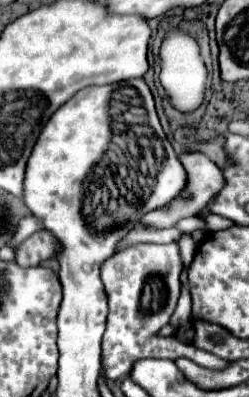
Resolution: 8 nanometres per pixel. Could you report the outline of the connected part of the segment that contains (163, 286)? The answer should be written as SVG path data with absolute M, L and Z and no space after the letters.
M177 241L167 245L139 243L101 263L101 281L105 285L105 293L109 299L109 317L101 351L101 367L105 377L109 379L127 377L131 365L143 357L165 357L165 359L187 357L207 369L229 367L229 361L211 355L207 351L183 345L179 339L167 341L157 337L157 331L169 323L169 317L177 305L181 269L183 269L183 259Z

